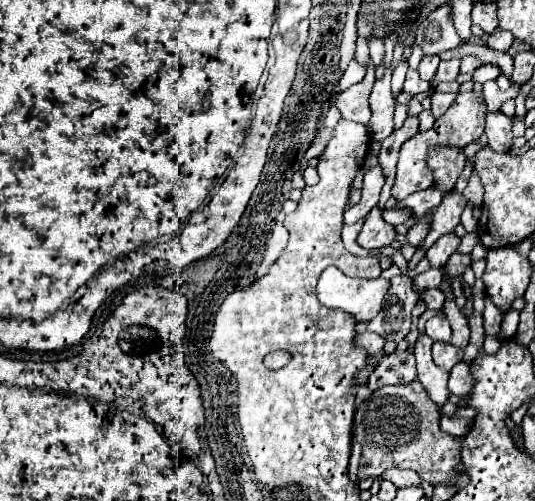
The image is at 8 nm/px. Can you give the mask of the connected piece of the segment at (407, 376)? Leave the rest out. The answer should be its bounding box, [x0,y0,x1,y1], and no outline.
[368,353,416,391]

